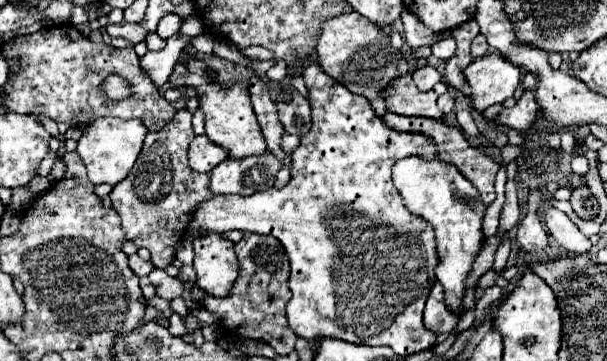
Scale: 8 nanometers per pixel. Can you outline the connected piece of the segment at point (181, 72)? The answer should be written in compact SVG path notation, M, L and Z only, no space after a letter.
M199 60L199 66L195 70L191 70L187 66L187 62L177 62L171 78L169 78L169 86L173 88L173 84L177 88L183 86L193 86L197 90L197 98L199 98L199 108L205 114L205 134L211 142L223 146L229 150L229 158L245 158L245 156L257 156L263 154L267 150L265 146L265 138L261 134L257 116L251 108L251 100L249 100L249 92L241 82L235 82L233 86L219 86L215 82L207 80L207 66L205 62Z

